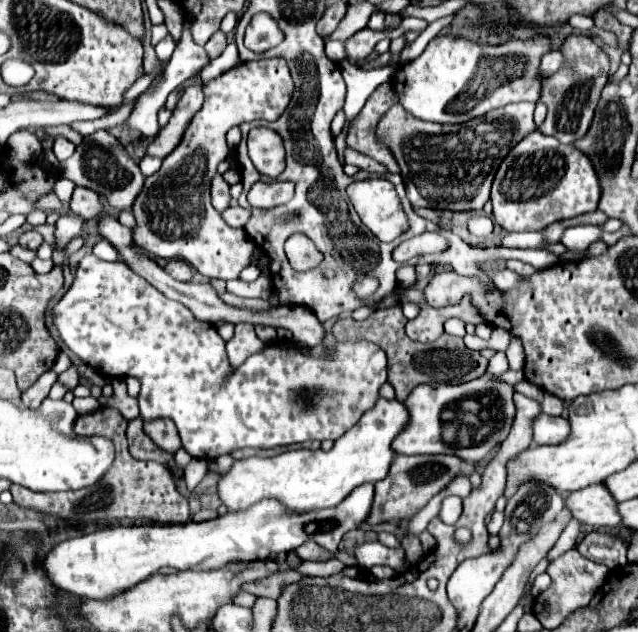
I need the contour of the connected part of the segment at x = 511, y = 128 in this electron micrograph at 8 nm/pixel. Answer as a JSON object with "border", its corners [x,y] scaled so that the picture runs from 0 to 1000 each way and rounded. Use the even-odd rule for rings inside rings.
{"border":[[[810,161],[810,165],[795,165],[792,171],[779,171],[773,177],[763,177],[760,184],[751,184],[751,187],[735,190],[729,196],[682,196],[682,193],[654,190],[641,177],[635,177],[629,165],[619,165],[603,180],[603,187],[594,193],[591,215],[597,225],[603,225],[613,234],[619,253],[625,256],[629,278],[632,278],[632,288],[638,297],[638,310],[641,310],[647,329],[754,335],[760,320],[766,316],[766,297],[770,297],[773,278],[776,278],[785,253],[798,244],[798,237],[820,215],[826,215],[829,209],[839,206],[835,174],[839,174],[839,165]]]}

